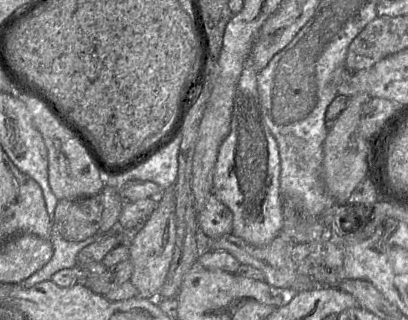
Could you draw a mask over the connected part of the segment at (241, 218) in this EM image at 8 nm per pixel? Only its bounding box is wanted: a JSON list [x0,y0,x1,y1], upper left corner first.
[213,65,283,246]

